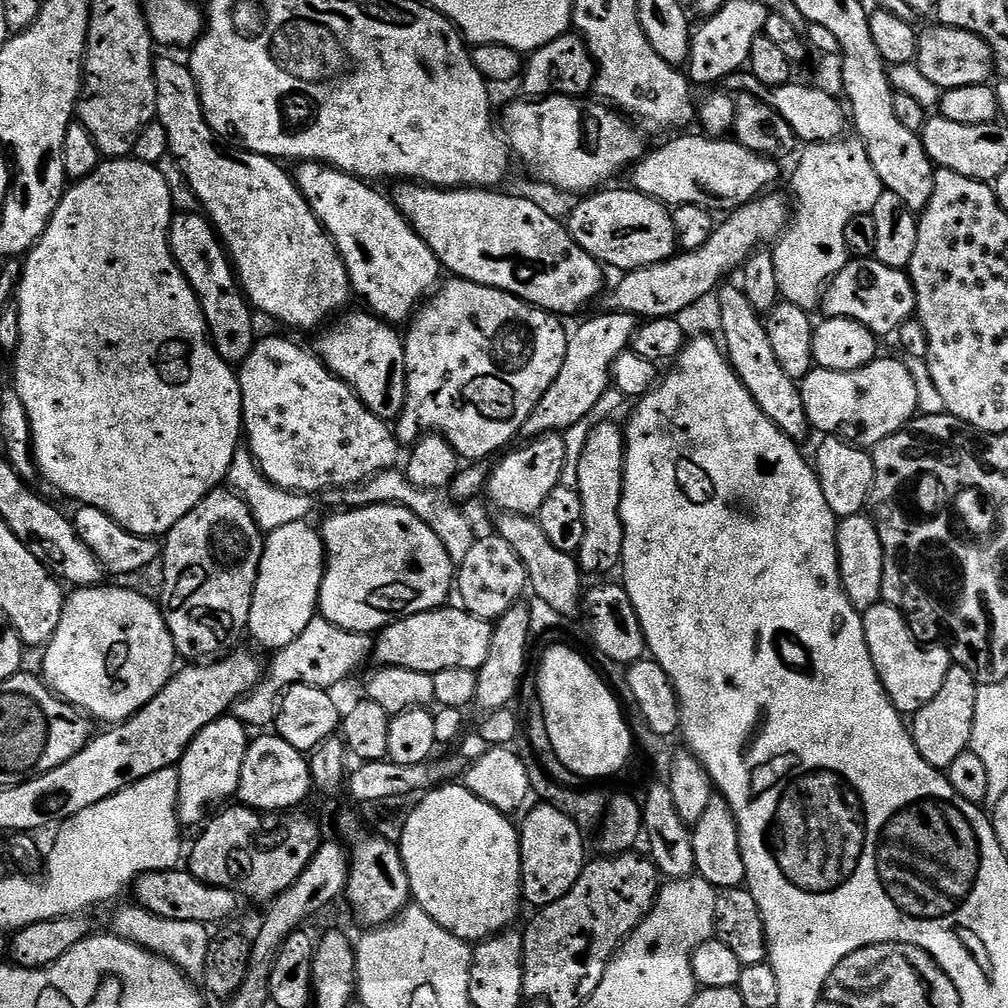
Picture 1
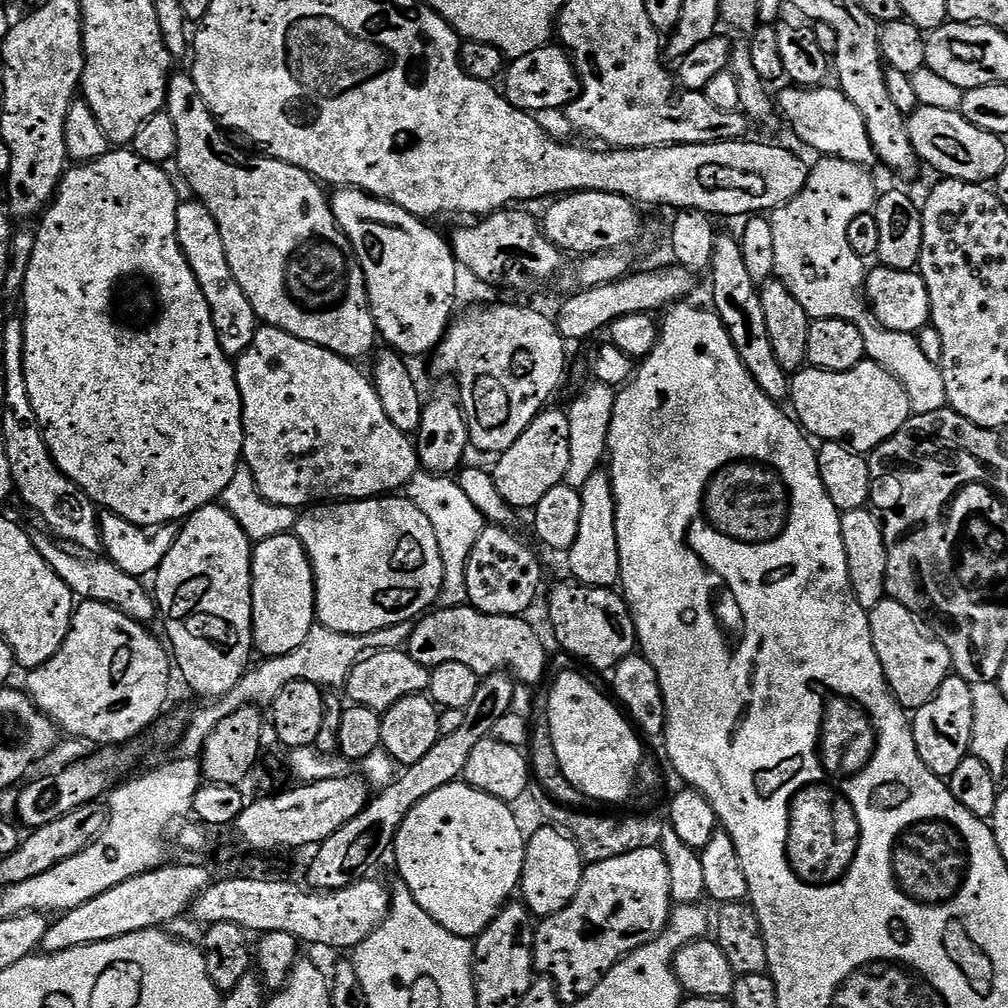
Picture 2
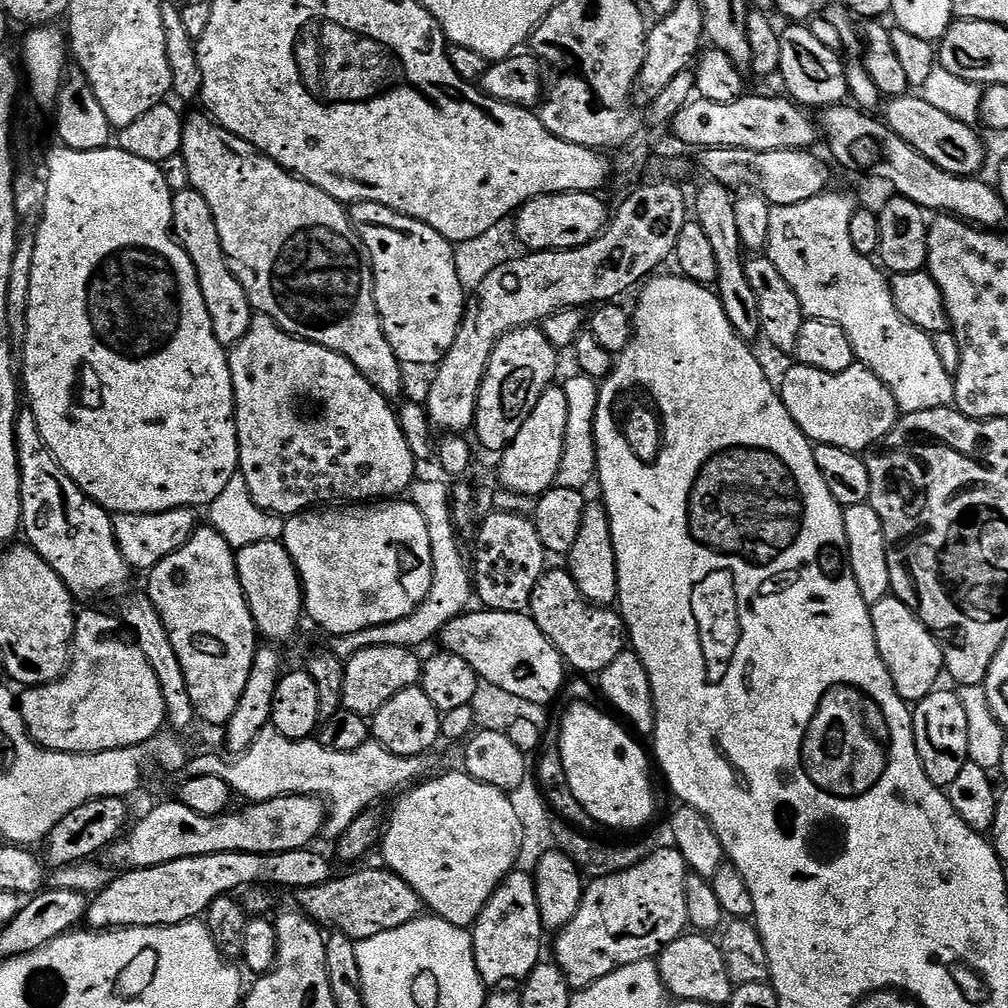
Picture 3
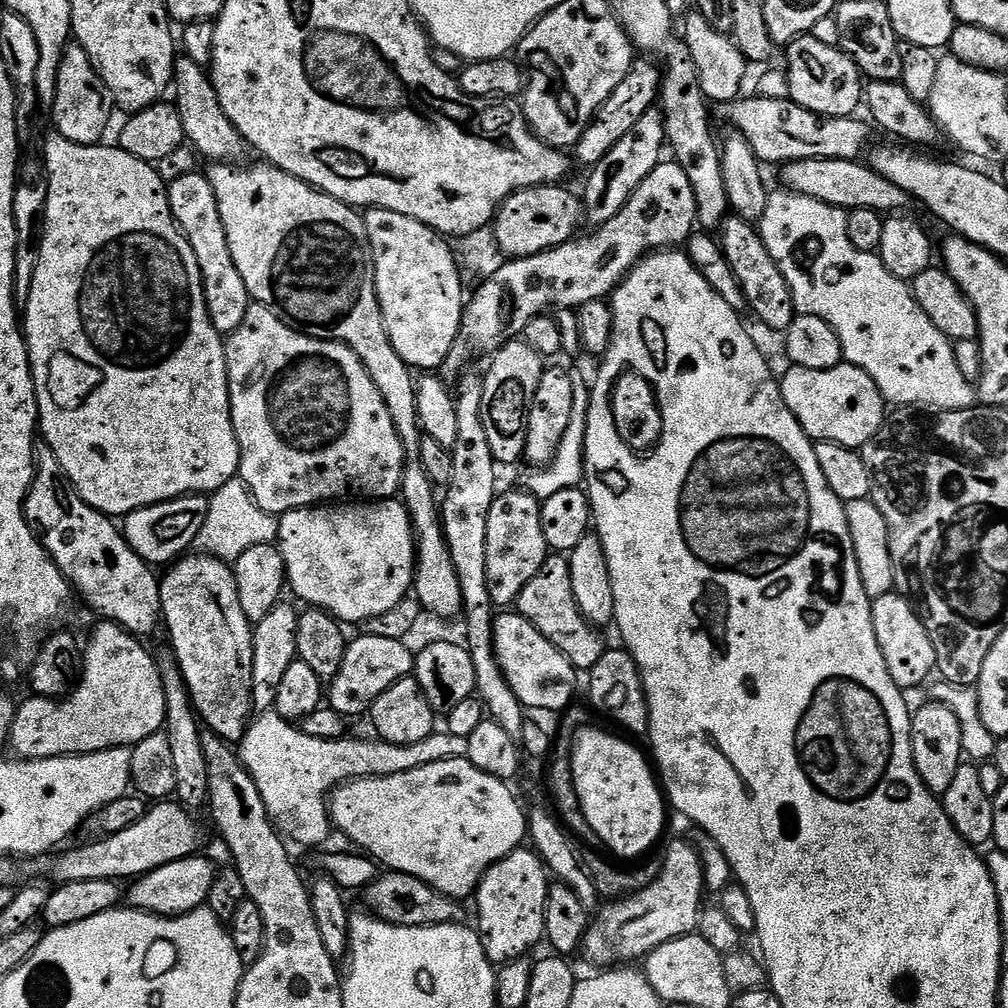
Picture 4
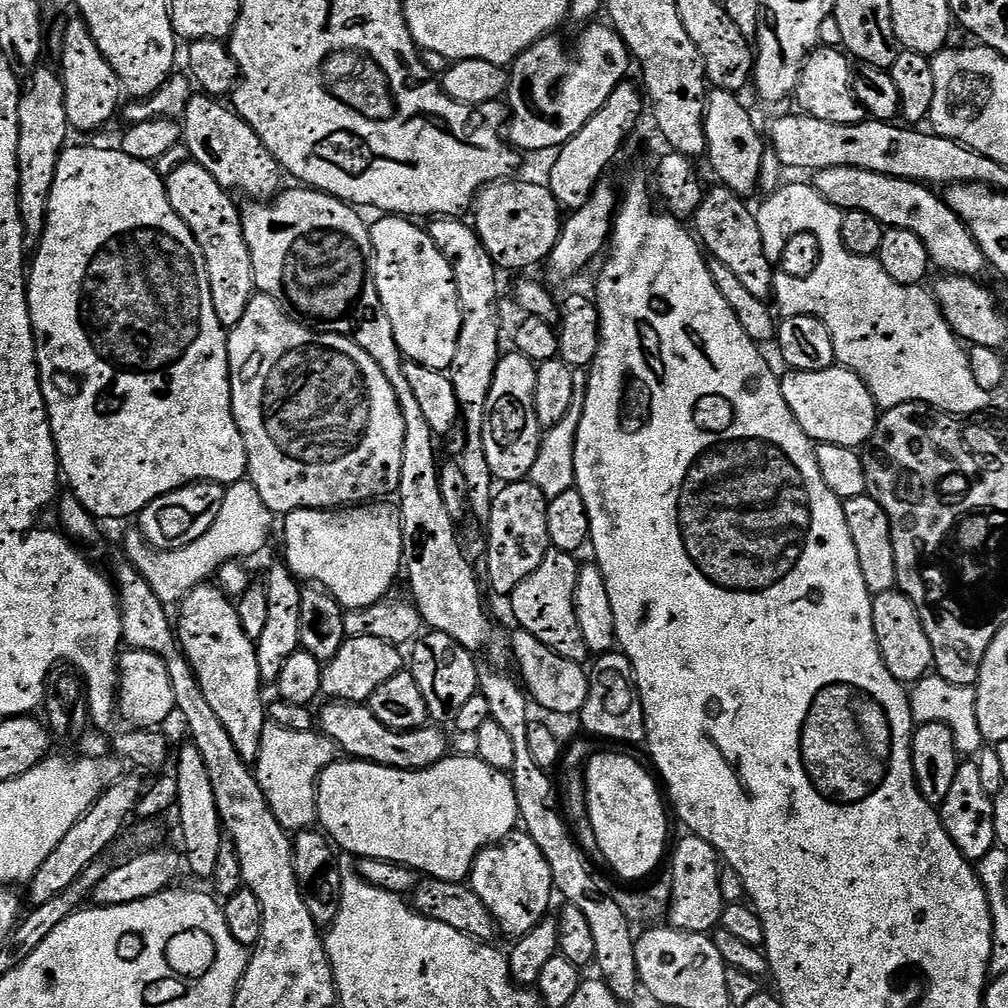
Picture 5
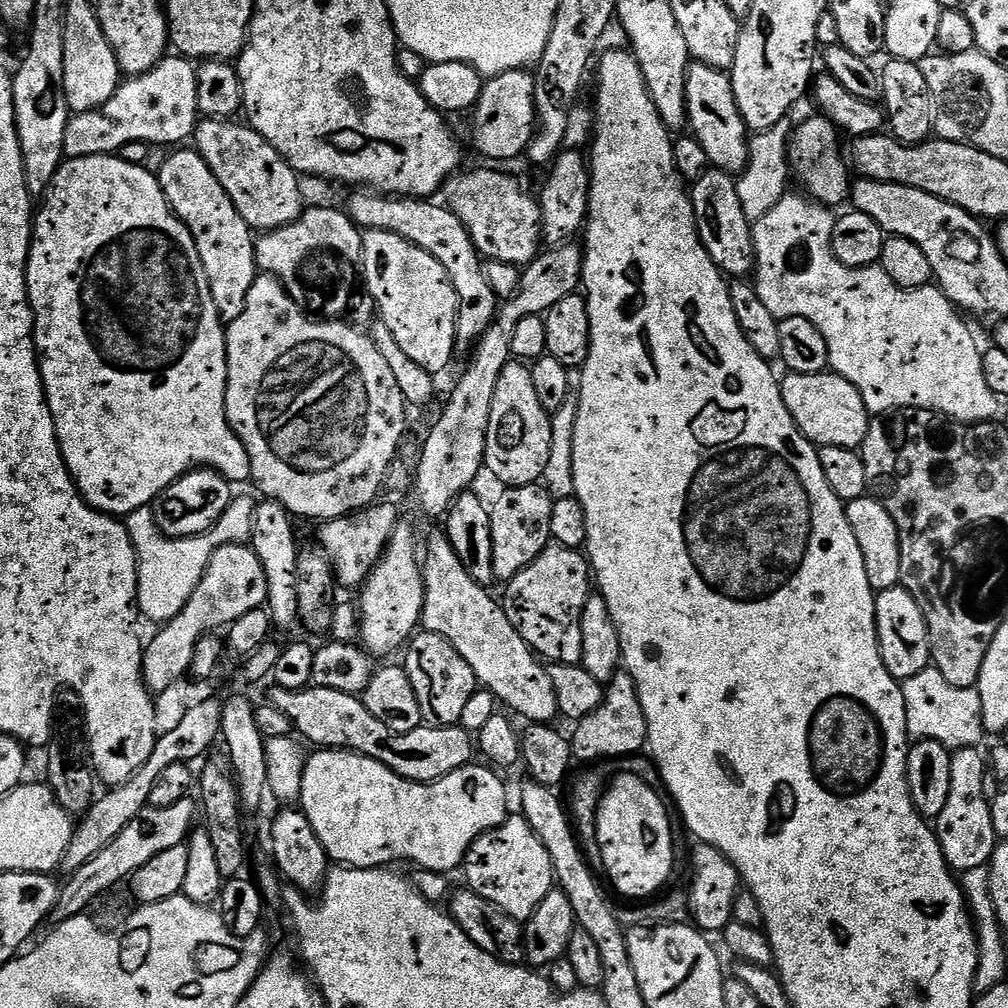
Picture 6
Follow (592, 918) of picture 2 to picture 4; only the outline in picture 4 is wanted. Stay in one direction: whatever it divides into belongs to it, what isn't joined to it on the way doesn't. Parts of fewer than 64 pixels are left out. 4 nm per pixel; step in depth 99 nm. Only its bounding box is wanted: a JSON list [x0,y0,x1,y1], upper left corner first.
[582,840,706,970]

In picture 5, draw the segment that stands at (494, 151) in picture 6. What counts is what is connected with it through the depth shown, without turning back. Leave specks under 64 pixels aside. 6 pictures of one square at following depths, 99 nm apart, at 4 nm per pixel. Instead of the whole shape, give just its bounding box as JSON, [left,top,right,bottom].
[506,22,630,153]

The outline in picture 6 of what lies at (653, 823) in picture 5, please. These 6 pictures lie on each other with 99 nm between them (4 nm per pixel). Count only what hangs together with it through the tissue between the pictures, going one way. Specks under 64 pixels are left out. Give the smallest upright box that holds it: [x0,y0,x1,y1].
[596,772,676,902]

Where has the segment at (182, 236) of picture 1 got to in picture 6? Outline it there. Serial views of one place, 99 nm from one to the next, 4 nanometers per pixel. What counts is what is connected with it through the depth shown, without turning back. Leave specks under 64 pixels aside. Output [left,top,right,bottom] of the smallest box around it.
[158,150,258,322]

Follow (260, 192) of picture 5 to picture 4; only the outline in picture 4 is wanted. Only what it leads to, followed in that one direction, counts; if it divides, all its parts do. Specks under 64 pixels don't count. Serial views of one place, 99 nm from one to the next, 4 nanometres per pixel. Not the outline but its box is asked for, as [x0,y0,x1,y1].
[174,55,246,162]

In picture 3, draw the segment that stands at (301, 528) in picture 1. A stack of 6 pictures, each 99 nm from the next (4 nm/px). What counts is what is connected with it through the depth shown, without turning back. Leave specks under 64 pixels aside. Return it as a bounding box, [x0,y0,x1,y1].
[236,540,304,642]

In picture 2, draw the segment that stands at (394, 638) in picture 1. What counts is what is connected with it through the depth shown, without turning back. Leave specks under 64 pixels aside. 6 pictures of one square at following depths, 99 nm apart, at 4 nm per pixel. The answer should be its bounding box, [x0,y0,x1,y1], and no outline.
[406,606,548,685]

